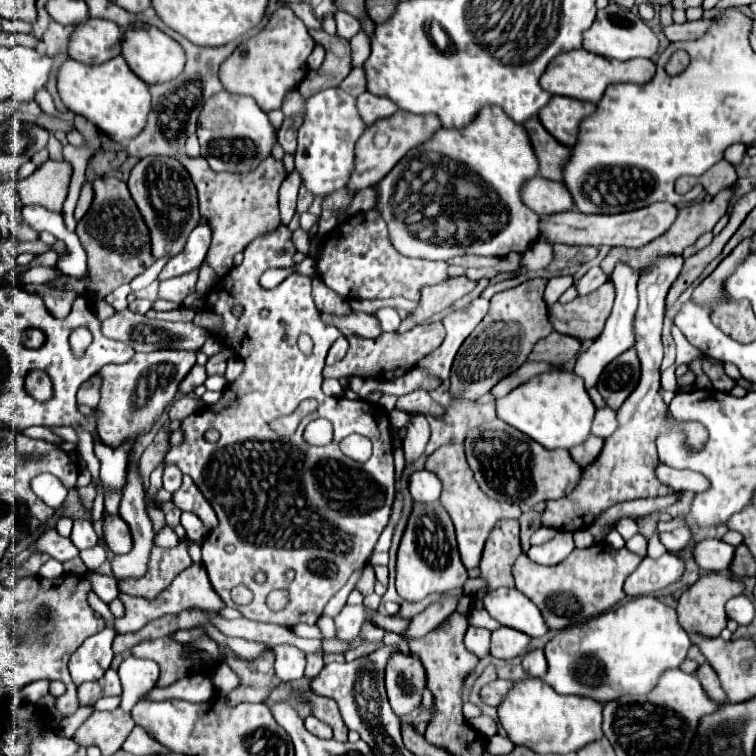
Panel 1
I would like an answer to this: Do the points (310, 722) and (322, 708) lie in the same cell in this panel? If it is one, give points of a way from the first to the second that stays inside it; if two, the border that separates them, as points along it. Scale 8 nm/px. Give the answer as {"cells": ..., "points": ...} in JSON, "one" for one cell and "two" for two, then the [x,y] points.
{"cells":"two","points":[[312,714],[315,717],[317,717],[317,719],[323,721],[323,723],[329,725],[329,727],[333,730],[332,738]]}

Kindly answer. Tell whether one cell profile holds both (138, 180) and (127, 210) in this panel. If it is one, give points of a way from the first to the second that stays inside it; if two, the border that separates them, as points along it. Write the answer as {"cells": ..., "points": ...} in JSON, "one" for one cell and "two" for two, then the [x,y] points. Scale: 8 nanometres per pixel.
{"cells":"two","points":[[126,179],[129,191],[137,207],[140,209],[145,223],[148,225],[151,249],[156,260]]}

